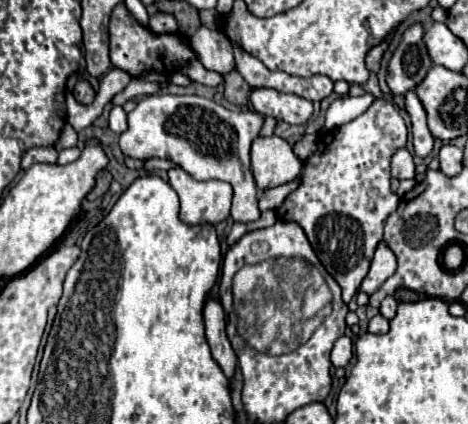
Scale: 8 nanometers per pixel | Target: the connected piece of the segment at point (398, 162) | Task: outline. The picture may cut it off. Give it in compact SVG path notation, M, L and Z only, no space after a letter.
M406 149L396 151L394 157L391 158L391 176L399 181L414 178L416 175L415 168L416 165L413 161L413 156Z

